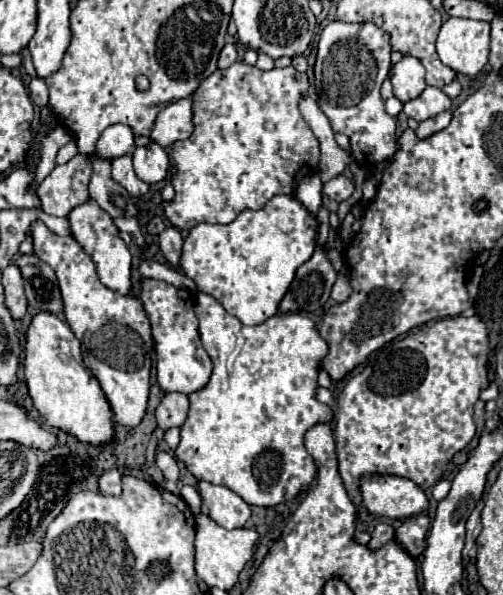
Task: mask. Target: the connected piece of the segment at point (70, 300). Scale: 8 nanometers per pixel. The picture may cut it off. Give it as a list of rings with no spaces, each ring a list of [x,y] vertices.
[[[35,219],[31,223],[29,237],[33,241],[33,253],[41,261],[49,263],[57,275],[65,319],[75,337],[81,341],[85,365],[99,379],[105,399],[113,411],[115,425],[139,425],[147,409],[153,353],[151,323],[143,303],[135,295],[121,295],[105,287],[99,281],[95,263],[85,253],[85,249],[75,239],[59,237],[49,231],[41,219]]]

